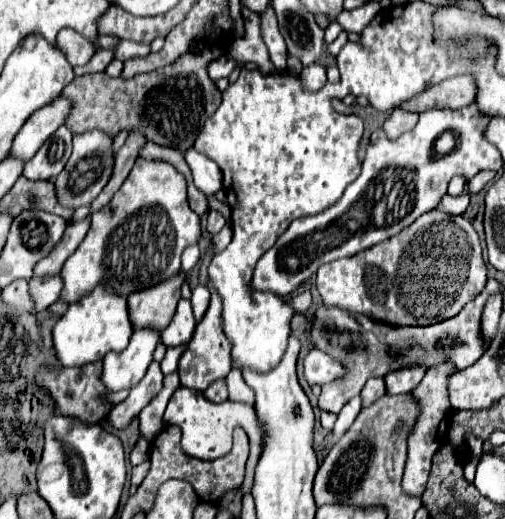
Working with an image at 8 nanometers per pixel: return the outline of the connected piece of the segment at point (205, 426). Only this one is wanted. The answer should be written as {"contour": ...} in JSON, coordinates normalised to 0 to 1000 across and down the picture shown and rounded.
{"contour":[[[354,748],[331,778],[327,817],[350,817],[362,829],[362,848],[358,848],[362,867],[374,879],[386,879],[386,882],[400,886],[424,886],[453,873],[461,855],[461,821],[473,817],[497,848],[497,886],[491,886],[487,894],[477,950],[485,954],[497,946],[503,931],[505,898],[509,898],[509,886],[513,886],[517,863],[521,863],[521,832],[517,832],[517,817],[509,809],[501,782],[477,778],[477,775],[457,775],[457,771],[438,775],[438,778],[422,778],[422,775],[406,771],[406,763],[390,751]]]}

